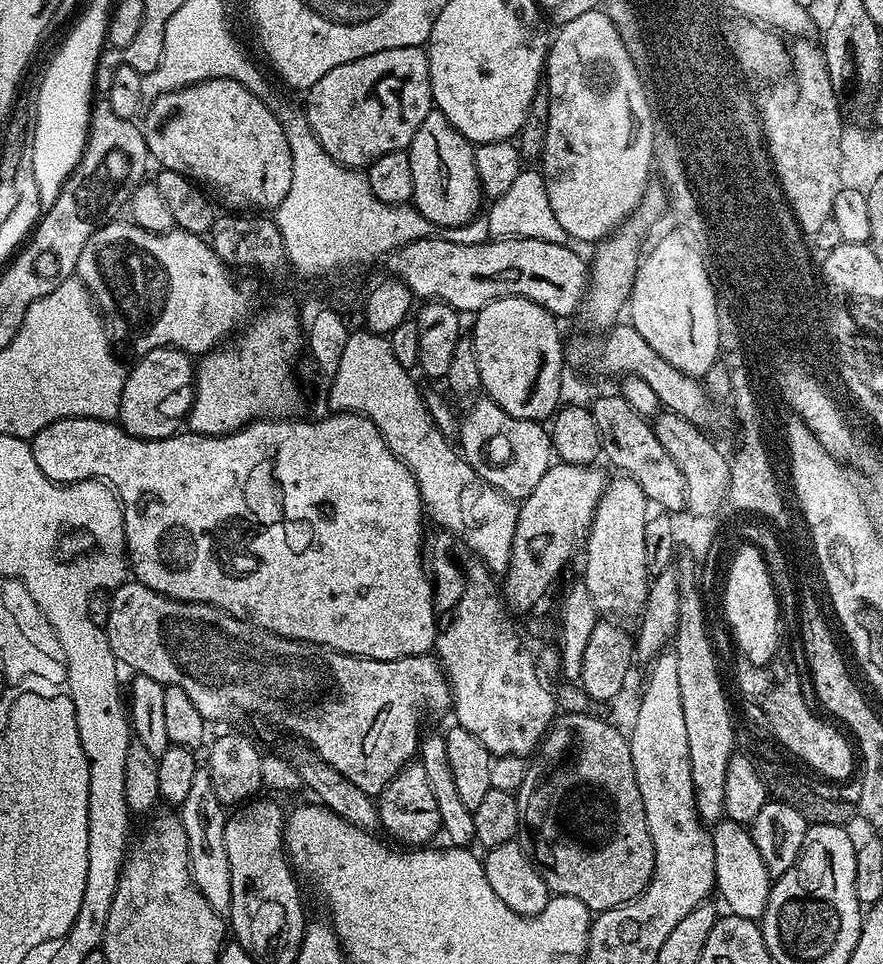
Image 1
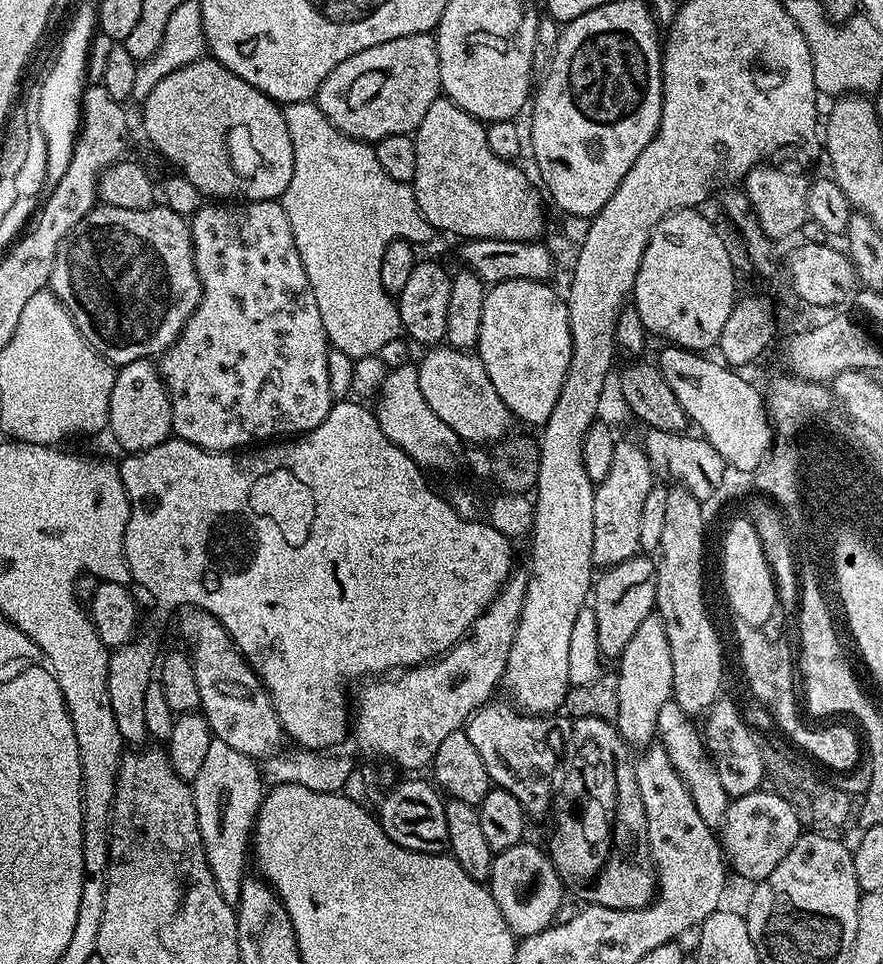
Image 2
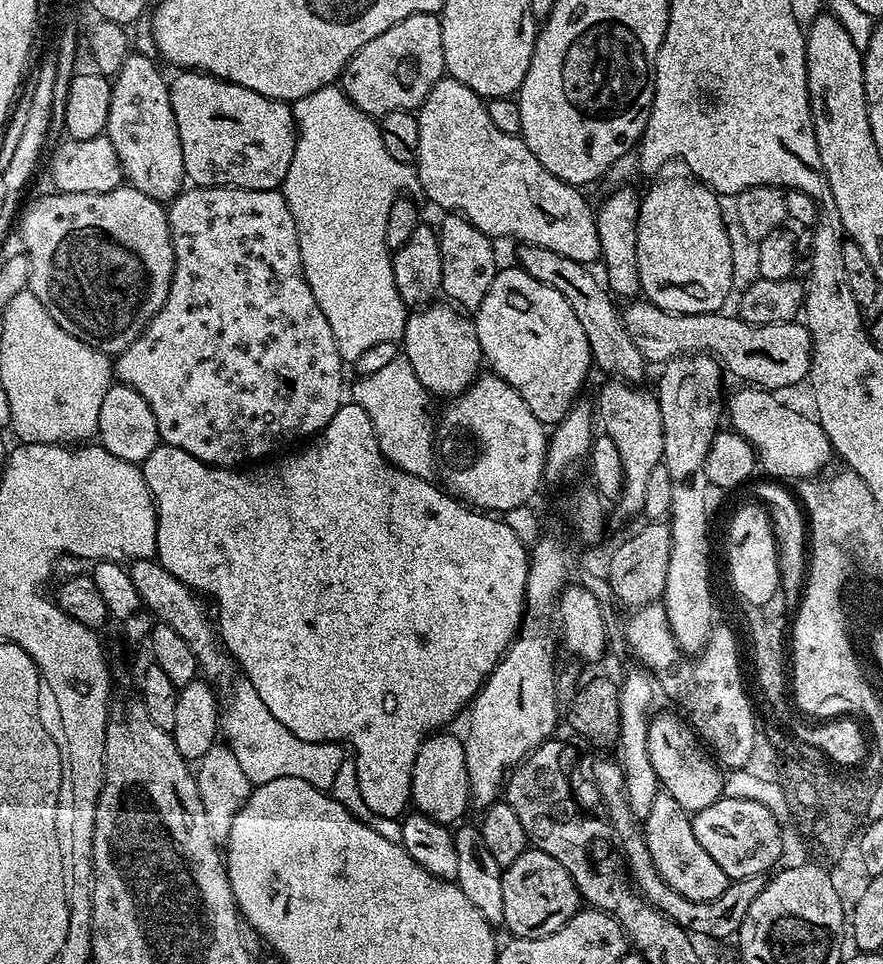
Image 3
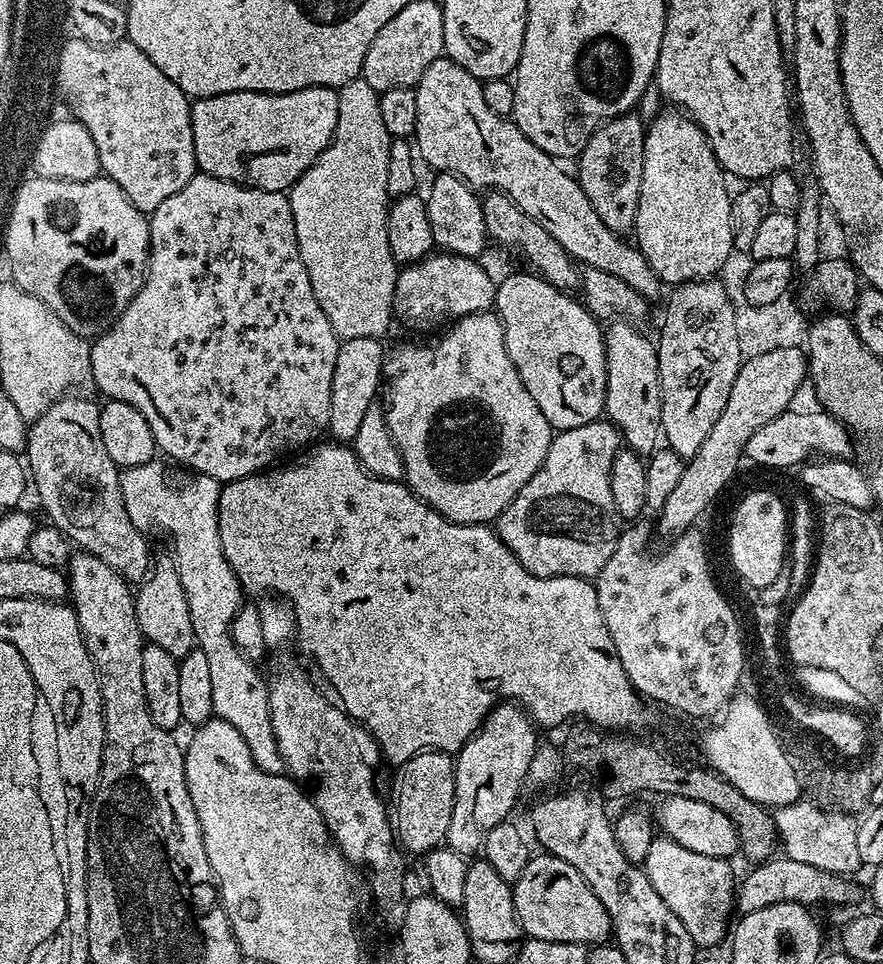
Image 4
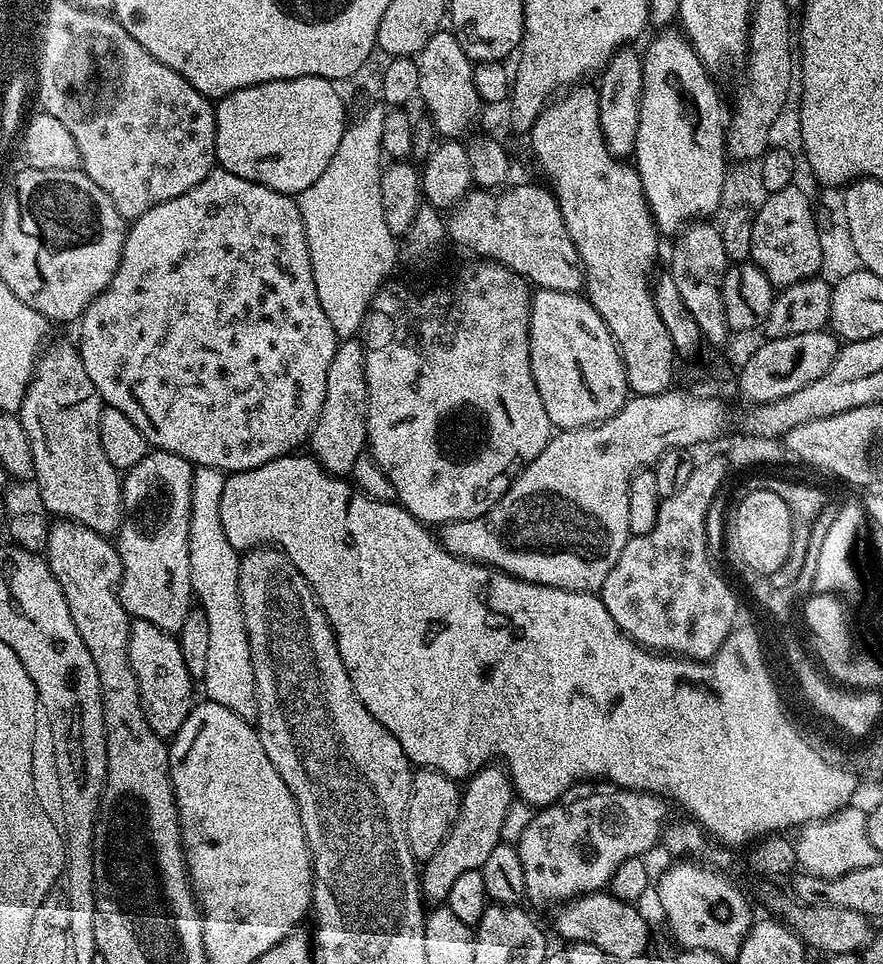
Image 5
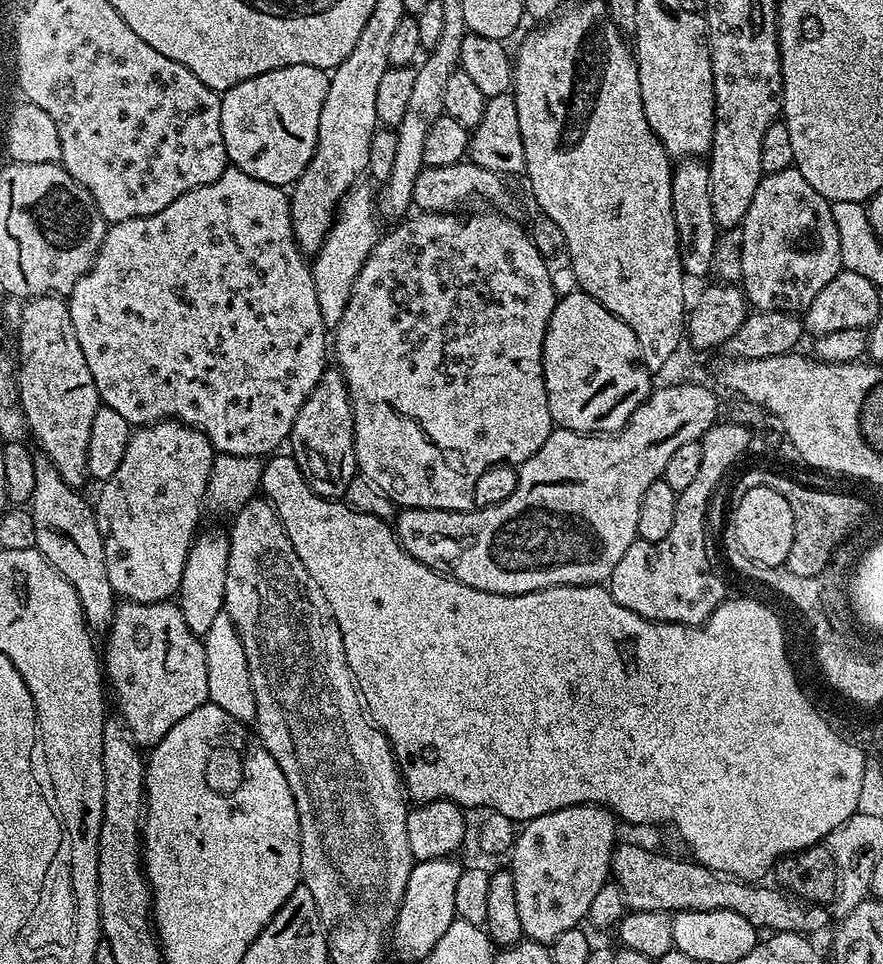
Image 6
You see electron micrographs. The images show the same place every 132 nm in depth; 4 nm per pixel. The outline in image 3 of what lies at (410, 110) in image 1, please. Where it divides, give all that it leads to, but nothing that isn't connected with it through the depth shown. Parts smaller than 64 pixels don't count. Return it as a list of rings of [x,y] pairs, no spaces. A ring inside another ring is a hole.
[[[427,12],[426,14],[414,14],[410,18],[402,18],[386,34],[378,34],[374,42],[366,42],[354,58],[350,58],[348,65],[344,67],[344,73],[340,75],[339,87],[366,115],[373,118],[385,116],[387,112],[407,112],[419,109],[420,104],[430,94],[430,90],[445,75],[444,51],[442,50],[442,26],[439,15]]]

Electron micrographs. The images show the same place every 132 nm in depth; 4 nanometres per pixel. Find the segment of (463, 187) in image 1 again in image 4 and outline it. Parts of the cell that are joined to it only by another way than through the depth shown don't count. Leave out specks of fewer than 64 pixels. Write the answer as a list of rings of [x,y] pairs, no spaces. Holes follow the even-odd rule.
[[[441,58],[426,66],[426,74],[422,74],[414,87],[418,98],[414,148],[423,163],[425,160],[437,173],[451,172],[459,176],[474,190],[505,192],[581,265],[614,274],[646,301],[655,302],[659,298],[660,279],[640,249],[607,228],[592,209],[577,177],[571,171],[568,173],[557,157],[538,150],[538,146],[526,138],[524,129],[486,106],[481,81],[458,66],[458,62]]]

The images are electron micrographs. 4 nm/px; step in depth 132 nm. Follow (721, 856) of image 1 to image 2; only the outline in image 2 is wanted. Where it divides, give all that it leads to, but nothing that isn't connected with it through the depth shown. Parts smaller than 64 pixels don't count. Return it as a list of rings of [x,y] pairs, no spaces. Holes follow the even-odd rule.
[[[670,699],[658,713],[656,731],[659,743],[666,750],[670,762],[674,762],[674,770],[678,770],[682,782],[686,782],[702,822],[706,822],[706,826],[716,830],[724,823],[730,797],[726,794],[726,789],[722,787],[722,781],[718,779],[718,770],[705,745],[701,729],[696,723],[697,721],[689,716],[686,710],[682,710],[682,706],[678,706],[676,700]]]

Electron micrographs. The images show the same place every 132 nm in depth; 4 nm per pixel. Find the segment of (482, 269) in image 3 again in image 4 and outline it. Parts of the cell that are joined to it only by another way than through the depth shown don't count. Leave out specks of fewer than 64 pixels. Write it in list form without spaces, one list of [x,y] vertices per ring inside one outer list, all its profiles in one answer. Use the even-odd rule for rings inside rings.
[[[441,172],[433,177],[432,185],[426,191],[433,245],[459,256],[483,257],[484,247],[490,244],[490,237],[486,230],[486,218],[482,214],[481,197],[465,180],[453,176],[451,172]]]

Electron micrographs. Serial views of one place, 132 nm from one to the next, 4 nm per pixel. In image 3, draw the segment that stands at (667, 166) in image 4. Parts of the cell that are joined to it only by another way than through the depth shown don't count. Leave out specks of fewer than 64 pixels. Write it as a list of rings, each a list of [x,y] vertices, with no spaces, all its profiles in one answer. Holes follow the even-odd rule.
[[[691,175],[668,176],[665,180],[657,179],[652,189],[642,196],[639,201],[639,212],[637,214],[637,258],[638,258],[638,278],[640,279],[640,291],[643,299],[660,307],[664,311],[676,313],[682,316],[693,316],[694,314],[706,314],[707,312],[721,311],[728,300],[728,295],[733,295],[734,289],[731,278],[731,250],[730,240],[727,238],[727,226],[724,225],[722,210],[719,209],[720,196],[703,184],[701,180],[693,178]]]

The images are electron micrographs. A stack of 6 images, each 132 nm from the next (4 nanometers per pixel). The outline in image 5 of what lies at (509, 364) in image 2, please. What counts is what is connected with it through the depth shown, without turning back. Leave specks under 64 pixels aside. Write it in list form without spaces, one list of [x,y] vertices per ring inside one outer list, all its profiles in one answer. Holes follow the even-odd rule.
[[[541,288],[532,292],[530,370],[553,429],[590,428],[620,412],[630,398],[624,359],[598,310],[583,295]]]

